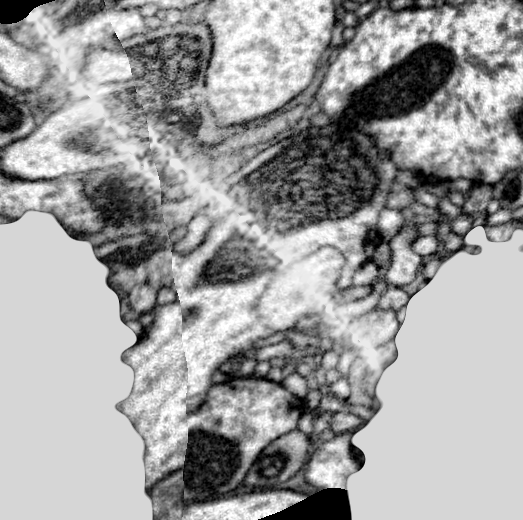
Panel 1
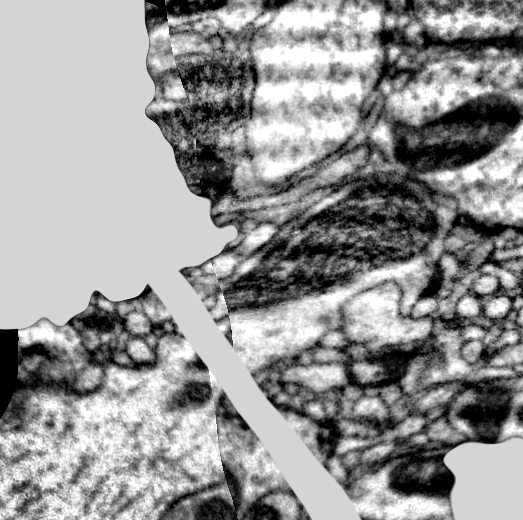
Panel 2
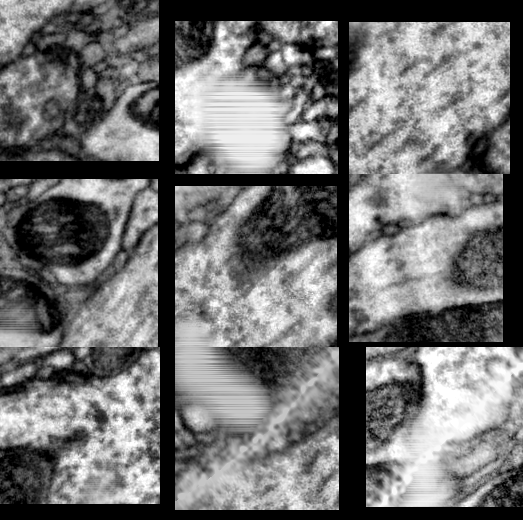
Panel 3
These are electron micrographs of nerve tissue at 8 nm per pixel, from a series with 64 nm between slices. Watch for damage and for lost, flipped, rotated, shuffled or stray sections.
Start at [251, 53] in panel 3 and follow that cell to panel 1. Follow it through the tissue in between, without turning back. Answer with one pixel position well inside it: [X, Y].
[398, 201]

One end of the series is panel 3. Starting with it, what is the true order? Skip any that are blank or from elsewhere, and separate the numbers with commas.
3, 1, 2

